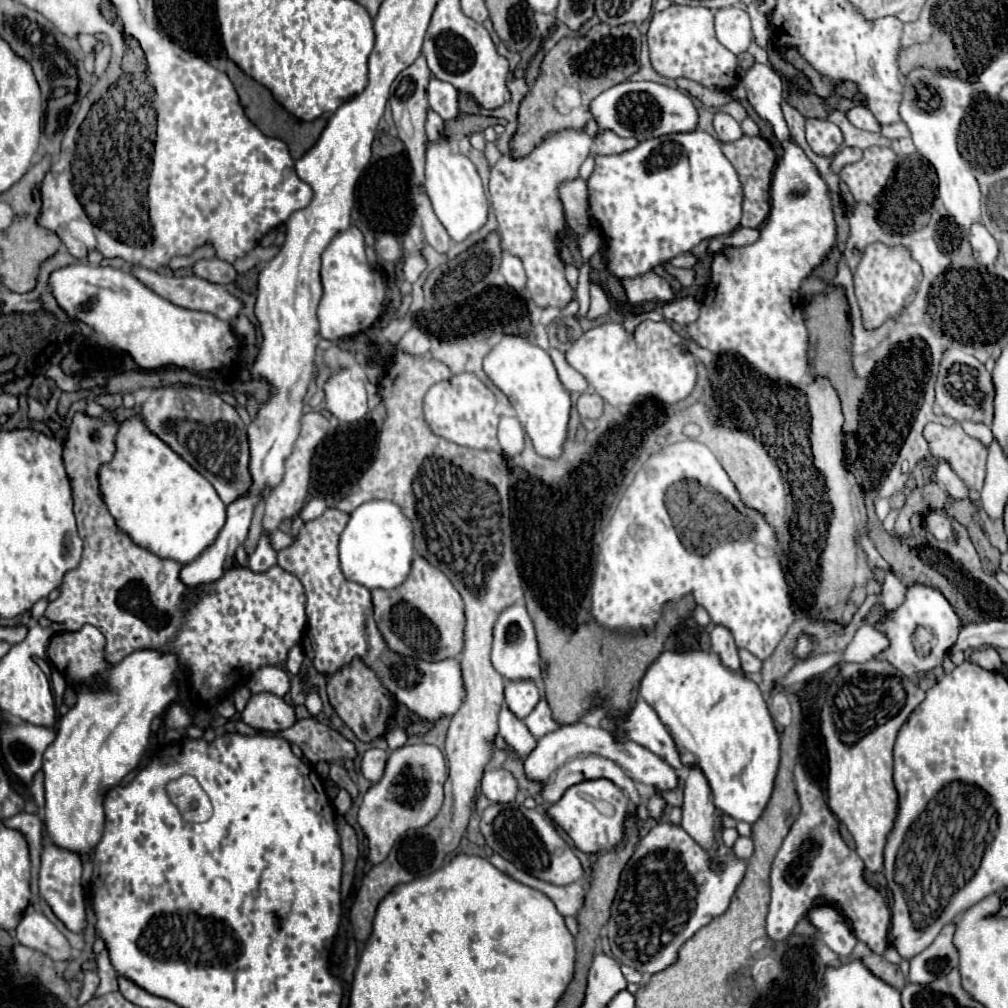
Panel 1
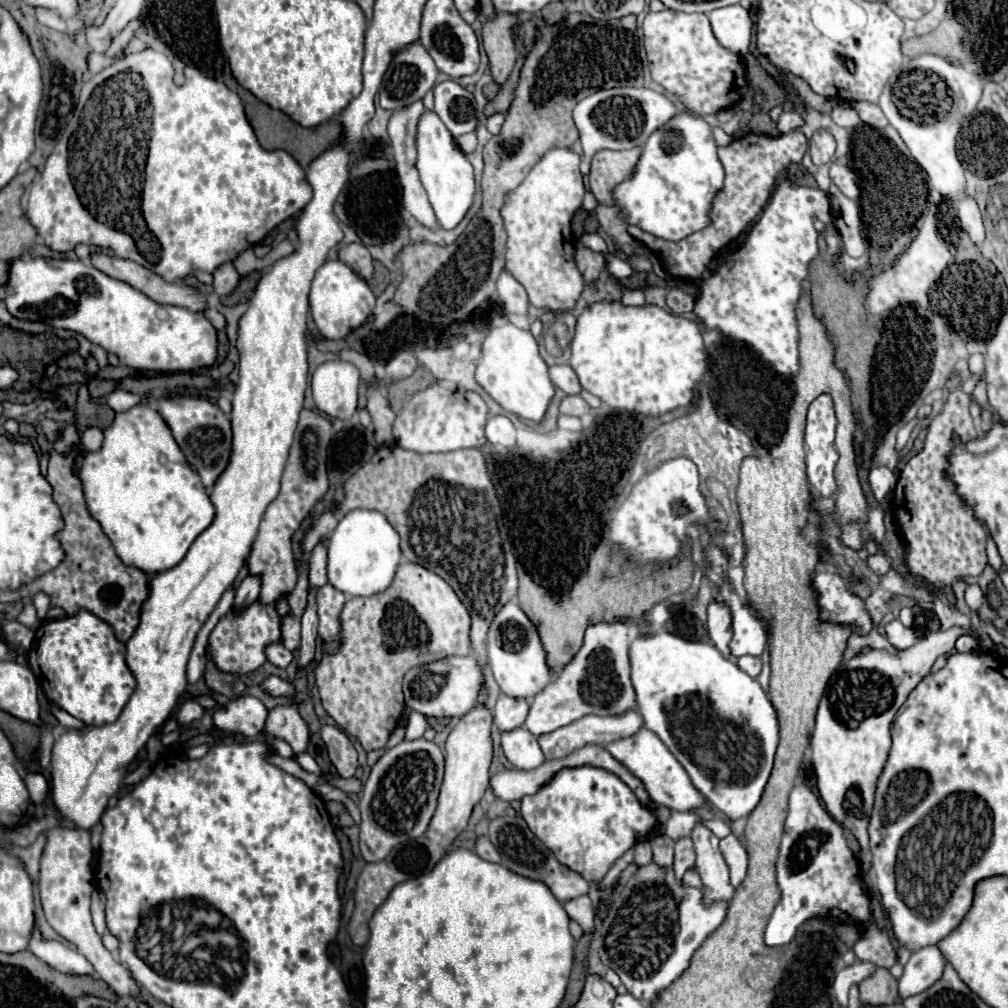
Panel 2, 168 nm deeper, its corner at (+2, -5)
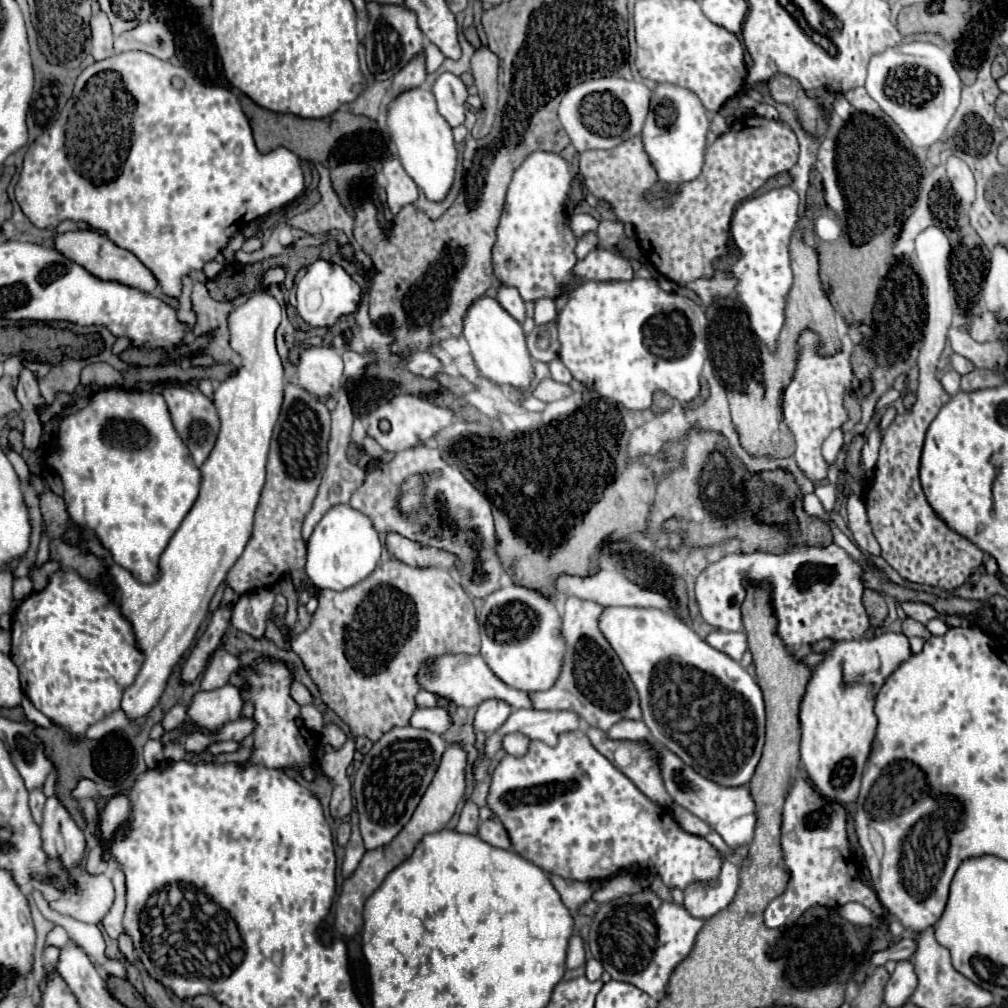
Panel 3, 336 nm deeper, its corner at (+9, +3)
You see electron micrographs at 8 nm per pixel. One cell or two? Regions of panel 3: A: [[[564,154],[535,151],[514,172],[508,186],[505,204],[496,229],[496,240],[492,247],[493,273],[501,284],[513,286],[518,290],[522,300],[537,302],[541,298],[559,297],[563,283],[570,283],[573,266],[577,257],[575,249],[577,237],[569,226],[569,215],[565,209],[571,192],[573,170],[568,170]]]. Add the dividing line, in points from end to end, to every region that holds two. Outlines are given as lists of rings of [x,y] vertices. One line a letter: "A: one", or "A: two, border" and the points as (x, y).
A: one

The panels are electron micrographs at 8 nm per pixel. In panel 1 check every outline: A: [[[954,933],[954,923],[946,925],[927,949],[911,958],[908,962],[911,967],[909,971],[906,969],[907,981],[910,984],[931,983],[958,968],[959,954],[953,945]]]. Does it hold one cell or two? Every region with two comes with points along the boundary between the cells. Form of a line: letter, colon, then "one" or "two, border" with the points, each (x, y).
A: one

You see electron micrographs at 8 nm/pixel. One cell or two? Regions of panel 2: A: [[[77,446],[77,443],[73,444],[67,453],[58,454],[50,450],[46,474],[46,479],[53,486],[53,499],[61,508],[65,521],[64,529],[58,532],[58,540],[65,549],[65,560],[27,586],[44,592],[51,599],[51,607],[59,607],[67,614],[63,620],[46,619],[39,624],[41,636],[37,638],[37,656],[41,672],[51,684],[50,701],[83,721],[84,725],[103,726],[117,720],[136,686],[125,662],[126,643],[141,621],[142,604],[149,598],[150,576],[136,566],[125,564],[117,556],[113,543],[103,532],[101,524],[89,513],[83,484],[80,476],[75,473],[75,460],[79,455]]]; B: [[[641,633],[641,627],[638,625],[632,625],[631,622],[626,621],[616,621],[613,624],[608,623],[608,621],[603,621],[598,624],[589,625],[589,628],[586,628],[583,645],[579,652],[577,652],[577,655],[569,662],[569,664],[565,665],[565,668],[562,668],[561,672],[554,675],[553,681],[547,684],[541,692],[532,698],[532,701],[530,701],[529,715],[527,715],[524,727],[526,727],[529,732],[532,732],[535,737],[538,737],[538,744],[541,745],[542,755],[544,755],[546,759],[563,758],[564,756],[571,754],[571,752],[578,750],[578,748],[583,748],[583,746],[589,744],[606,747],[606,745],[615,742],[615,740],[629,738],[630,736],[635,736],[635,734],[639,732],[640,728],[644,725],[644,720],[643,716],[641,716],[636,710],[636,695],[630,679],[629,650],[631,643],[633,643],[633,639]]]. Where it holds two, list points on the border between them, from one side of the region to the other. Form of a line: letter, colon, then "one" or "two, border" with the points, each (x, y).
A: two, border (67, 617), (84, 608), (102, 619), (113, 630), (113, 635), (125, 643)
B: two, border (635, 709), (627, 709), (612, 715), (584, 715), (568, 724), (537, 736)

